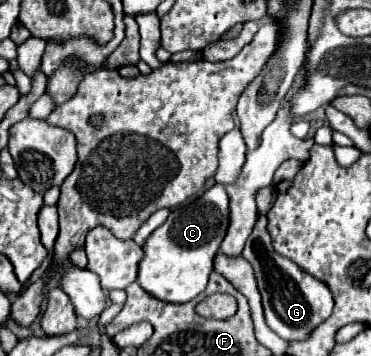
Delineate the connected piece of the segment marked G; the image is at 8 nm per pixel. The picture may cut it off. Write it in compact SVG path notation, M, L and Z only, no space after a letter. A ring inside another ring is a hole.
M258 214L258 220L254 224L252 236L246 242L244 248L244 258L254 266L254 274L258 280L258 288L262 294L262 304L264 304L264 314L268 326L284 340L306 340L310 338L312 330L322 324L322 320L328 320L334 308L334 300L326 284L320 280L314 280L314 276L302 272L298 266L294 266L292 260L286 260L284 256L278 256L270 244L270 234L268 234L268 218L266 214Z

